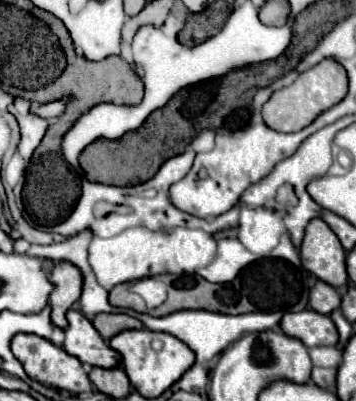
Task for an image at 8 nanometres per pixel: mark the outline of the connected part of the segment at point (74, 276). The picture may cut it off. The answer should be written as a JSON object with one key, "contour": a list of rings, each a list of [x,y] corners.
{"contour":[[[59,261],[51,271],[51,281],[57,285],[57,289],[49,297],[51,305],[51,321],[53,325],[65,329],[67,327],[67,309],[81,297],[83,291],[83,275],[79,267],[75,267],[69,261]]]}

